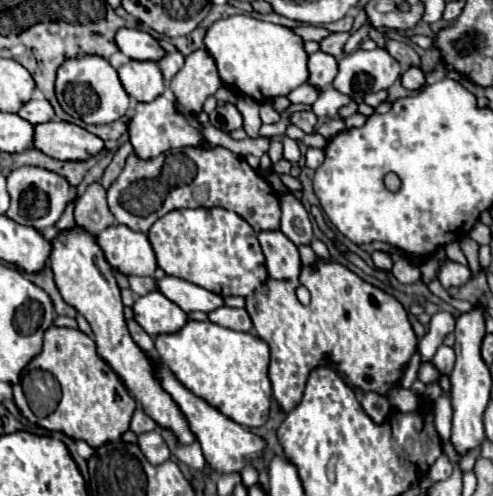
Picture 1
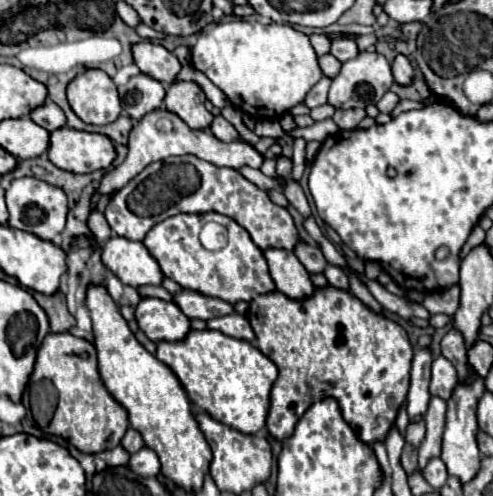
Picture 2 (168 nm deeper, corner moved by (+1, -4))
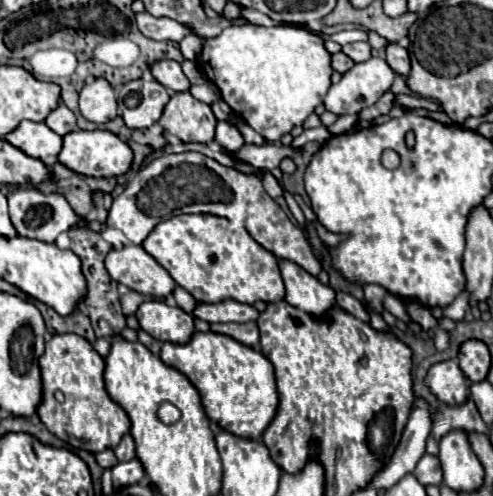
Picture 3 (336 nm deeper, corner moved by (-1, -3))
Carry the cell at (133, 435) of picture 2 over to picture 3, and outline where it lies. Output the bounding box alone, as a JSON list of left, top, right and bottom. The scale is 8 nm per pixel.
[114,435,136,461]

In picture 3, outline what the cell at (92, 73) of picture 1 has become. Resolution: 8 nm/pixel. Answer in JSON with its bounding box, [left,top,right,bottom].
[80,79,116,123]

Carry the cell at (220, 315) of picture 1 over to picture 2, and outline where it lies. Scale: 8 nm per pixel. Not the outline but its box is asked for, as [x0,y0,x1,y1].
[208,314,254,340]

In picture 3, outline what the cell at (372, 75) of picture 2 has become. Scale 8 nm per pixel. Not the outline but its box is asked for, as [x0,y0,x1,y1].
[326,57,394,115]

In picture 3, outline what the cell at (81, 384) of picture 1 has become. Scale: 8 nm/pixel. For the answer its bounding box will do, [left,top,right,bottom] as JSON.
[38,335,130,453]

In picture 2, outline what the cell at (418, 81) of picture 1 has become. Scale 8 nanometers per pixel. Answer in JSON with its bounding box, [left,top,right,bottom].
[392,56,414,86]

